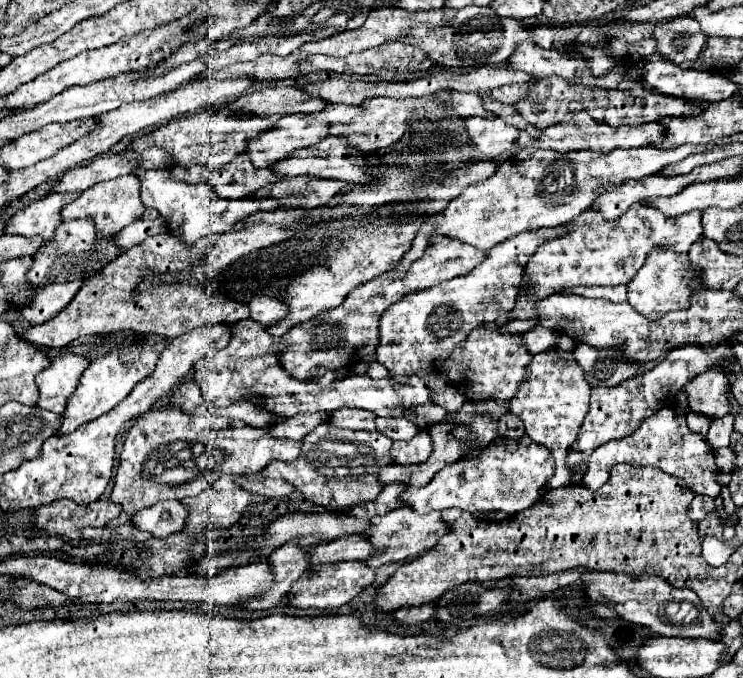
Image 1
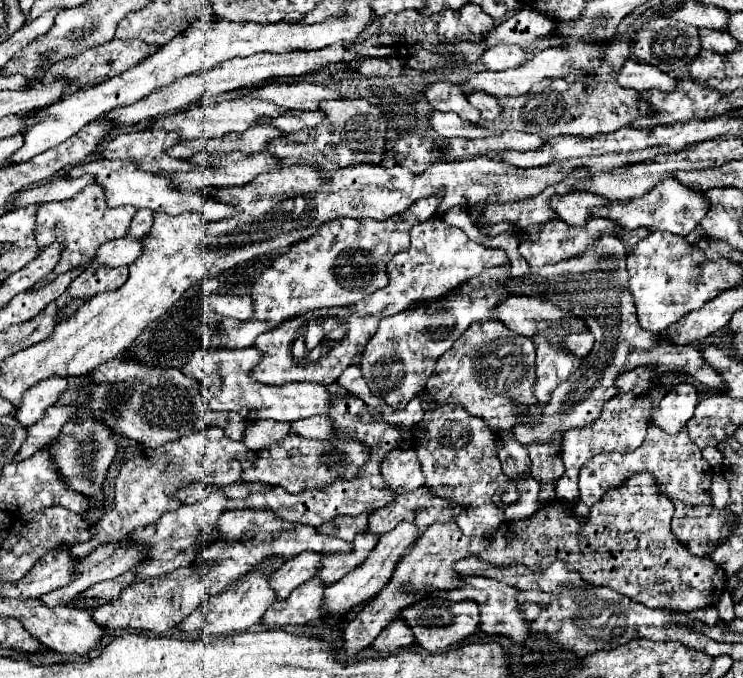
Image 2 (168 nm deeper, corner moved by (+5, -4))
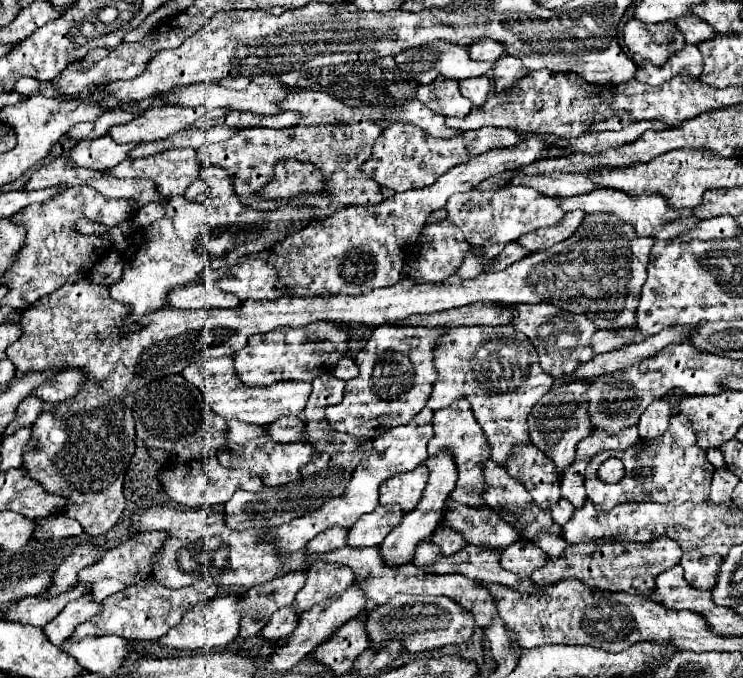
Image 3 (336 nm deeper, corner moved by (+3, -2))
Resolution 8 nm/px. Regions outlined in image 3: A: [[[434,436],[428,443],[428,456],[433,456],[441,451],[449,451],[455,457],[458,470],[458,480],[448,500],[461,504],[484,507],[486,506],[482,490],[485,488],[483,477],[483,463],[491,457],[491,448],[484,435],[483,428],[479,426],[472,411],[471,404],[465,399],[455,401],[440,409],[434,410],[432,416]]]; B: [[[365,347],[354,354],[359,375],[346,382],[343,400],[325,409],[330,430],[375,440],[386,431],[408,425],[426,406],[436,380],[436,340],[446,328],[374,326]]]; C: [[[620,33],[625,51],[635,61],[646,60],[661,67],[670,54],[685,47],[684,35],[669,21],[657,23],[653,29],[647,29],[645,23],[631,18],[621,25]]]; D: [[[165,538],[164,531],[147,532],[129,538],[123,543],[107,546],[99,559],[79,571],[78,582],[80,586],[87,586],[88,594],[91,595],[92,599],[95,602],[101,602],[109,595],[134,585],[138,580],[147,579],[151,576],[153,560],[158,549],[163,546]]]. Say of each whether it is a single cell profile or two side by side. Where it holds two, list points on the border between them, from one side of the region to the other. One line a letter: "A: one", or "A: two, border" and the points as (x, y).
A: one
B: one
C: one
D: one

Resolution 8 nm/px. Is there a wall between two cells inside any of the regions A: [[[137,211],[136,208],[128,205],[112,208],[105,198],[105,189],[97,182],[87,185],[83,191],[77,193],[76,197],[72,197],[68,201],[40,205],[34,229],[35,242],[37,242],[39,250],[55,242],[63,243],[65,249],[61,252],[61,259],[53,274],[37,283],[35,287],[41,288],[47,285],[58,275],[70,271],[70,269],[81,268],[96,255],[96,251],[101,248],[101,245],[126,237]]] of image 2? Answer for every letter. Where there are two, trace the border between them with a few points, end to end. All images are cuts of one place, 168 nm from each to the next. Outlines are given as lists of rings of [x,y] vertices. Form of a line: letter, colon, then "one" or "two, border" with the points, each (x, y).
A: one

